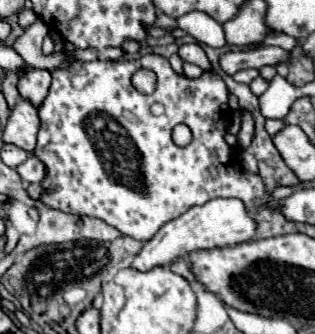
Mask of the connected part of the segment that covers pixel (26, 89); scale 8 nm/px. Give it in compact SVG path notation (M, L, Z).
M24 68L24 76L18 82L20 96L30 100L34 106L40 106L46 98L50 88L50 72L48 70L36 70L36 68Z

